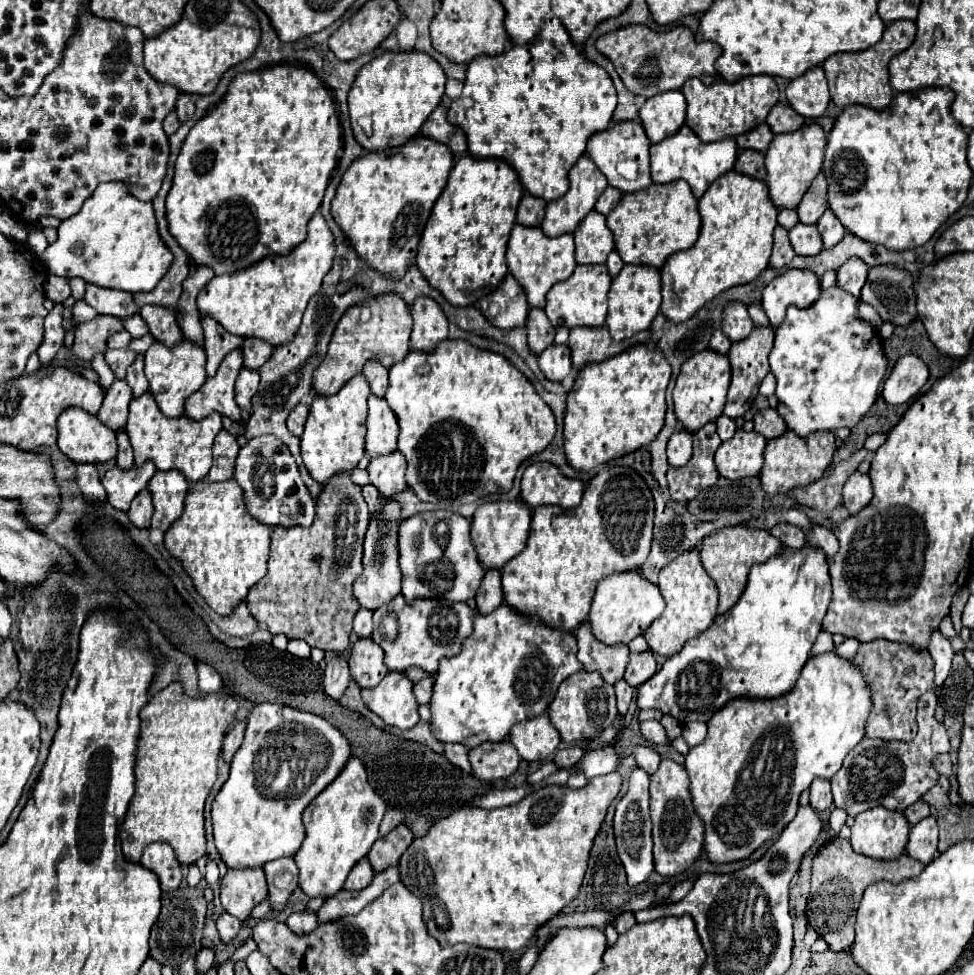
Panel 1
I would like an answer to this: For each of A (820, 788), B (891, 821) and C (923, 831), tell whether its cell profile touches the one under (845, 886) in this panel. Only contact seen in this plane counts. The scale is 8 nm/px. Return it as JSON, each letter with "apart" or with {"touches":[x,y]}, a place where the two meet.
{"A":"apart","B":{"touches":[872,857]},"C":{"touches":[915,858]}}

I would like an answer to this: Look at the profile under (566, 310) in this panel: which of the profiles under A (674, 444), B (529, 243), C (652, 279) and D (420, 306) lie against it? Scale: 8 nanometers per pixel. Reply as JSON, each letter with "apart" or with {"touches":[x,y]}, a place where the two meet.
{"A":"apart","B":{"touches":[555,284]},"C":{"touches":[607,301]},"D":"apart"}

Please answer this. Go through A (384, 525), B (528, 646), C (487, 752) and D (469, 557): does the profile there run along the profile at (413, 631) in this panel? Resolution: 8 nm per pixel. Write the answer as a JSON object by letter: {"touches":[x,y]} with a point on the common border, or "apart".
{"A":{"touches":[389,603]},"B":{"touches":[461,645]},"C":"apart","D":{"touches":[429,598]}}

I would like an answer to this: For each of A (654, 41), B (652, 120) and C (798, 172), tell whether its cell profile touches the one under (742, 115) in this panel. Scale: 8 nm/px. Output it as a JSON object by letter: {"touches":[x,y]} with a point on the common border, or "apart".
{"A":{"touches":[699,80]},"B":{"touches":[685,105]},"C":"apart"}

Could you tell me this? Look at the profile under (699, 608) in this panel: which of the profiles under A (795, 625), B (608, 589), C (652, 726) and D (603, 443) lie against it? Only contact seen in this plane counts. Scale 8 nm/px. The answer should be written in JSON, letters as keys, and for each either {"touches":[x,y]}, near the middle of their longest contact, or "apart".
{"A":{"touches":[693,637]},"B":{"touches":[662,610]},"C":"apart","D":"apart"}

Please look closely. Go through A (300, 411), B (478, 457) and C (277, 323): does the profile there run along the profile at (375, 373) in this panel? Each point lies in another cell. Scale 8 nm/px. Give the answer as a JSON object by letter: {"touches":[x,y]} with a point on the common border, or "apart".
{"A":"apart","B":{"touches":[388,382]},"C":"apart"}

